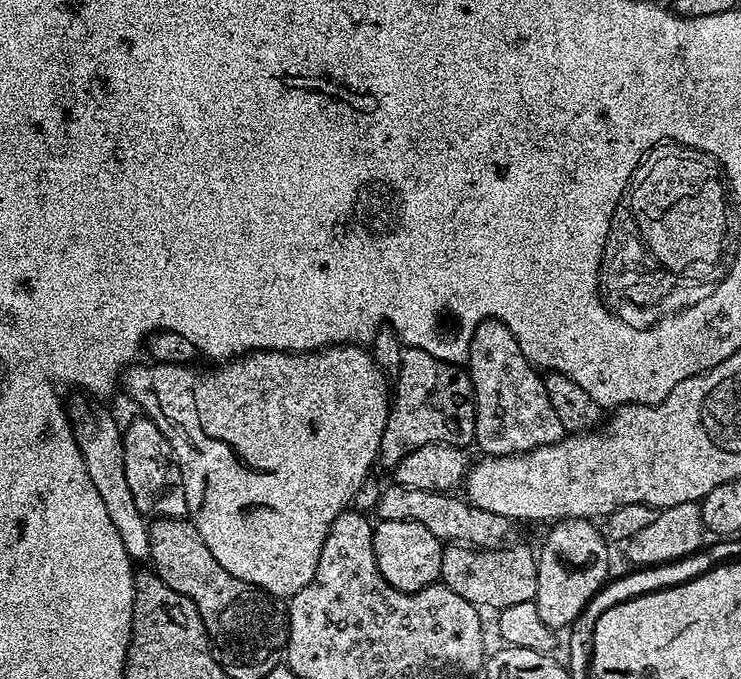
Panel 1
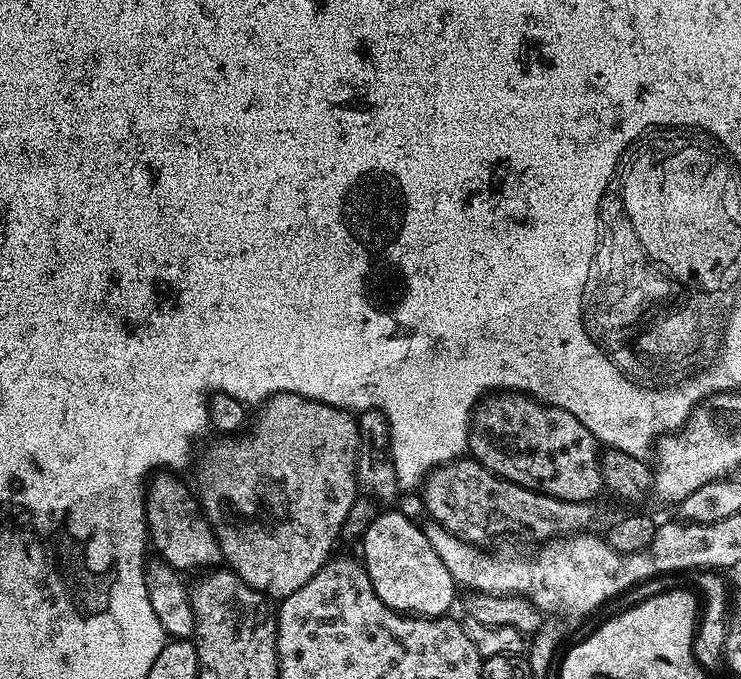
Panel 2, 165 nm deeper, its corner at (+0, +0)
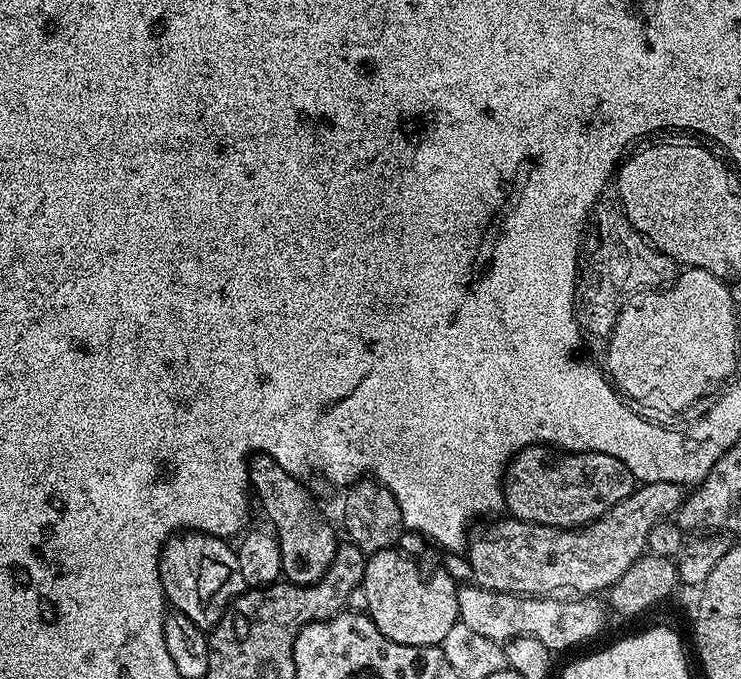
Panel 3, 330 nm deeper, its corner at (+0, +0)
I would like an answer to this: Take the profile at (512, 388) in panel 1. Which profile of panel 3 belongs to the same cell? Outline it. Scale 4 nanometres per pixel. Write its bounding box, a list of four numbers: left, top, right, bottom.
[504,446,638,528]

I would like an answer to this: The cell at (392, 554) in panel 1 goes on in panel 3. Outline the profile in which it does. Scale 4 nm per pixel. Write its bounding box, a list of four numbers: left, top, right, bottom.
[362,546,460,646]

